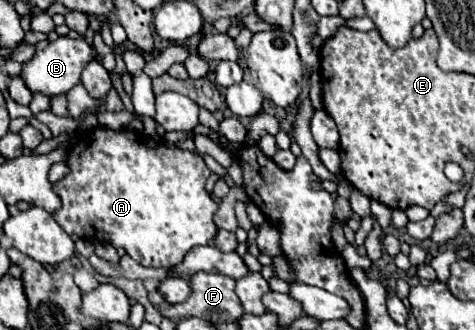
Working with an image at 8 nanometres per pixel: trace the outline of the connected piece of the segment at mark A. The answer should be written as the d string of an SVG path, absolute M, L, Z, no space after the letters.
M96 126L92 128L84 138L76 140L70 150L68 150L68 158L66 158L66 166L70 168L68 176L64 176L60 182L54 184L54 192L60 196L62 200L62 208L56 210L52 214L52 218L68 232L68 234L78 234L80 238L86 238L86 240L98 240L98 242L112 242L114 248L124 248L128 252L128 256L132 260L136 260L138 264L142 266L150 266L150 268L170 268L170 266L176 266L182 262L182 258L186 256L188 250L192 250L194 246L200 246L200 244L210 244L212 238L216 236L216 224L214 224L214 212L218 210L218 204L212 200L212 196L206 192L204 184L206 184L206 178L212 174L208 170L208 166L204 164L204 158L196 152L190 152L190 150L170 150L168 146L164 144L158 144L156 140L152 138L146 138L134 130L110 130L110 128L102 128L102 126Z

